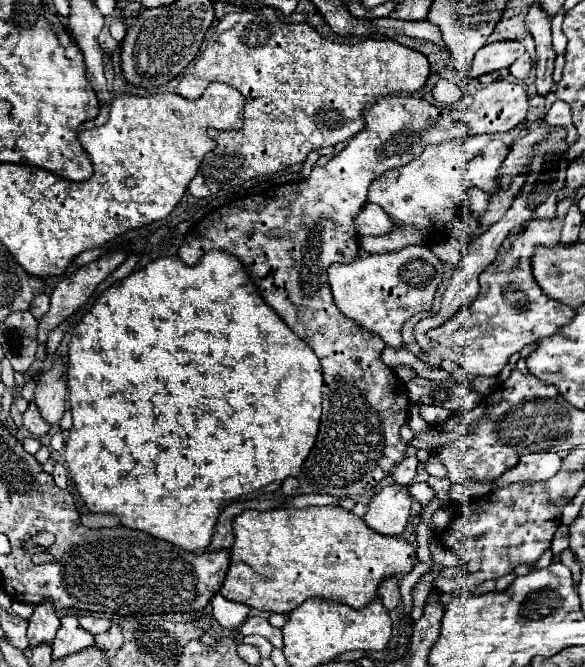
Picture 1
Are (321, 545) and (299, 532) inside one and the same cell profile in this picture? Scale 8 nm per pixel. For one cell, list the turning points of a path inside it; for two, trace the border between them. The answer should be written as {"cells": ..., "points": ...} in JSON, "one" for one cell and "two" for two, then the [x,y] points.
{"cells":"one","points":[[309,537]]}

